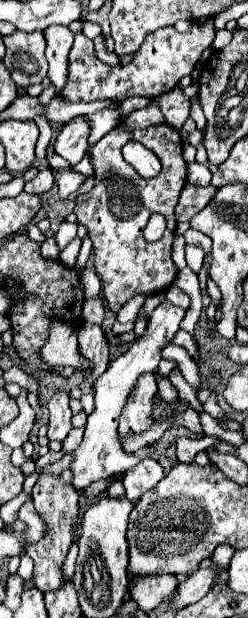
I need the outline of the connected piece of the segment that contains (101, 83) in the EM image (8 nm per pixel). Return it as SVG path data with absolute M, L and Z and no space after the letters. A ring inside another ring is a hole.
M200 18L192 22L192 28L186 34L180 34L174 26L160 28L148 34L142 46L134 52L132 62L126 66L108 66L94 56L94 44L84 34L76 34L74 46L68 54L68 78L60 90L60 98L66 102L92 102L92 100L114 100L120 102L132 96L144 96L148 99L170 92L176 84L188 76L200 54L212 46L216 36L214 18ZM162 85L164 85L164 90Z

